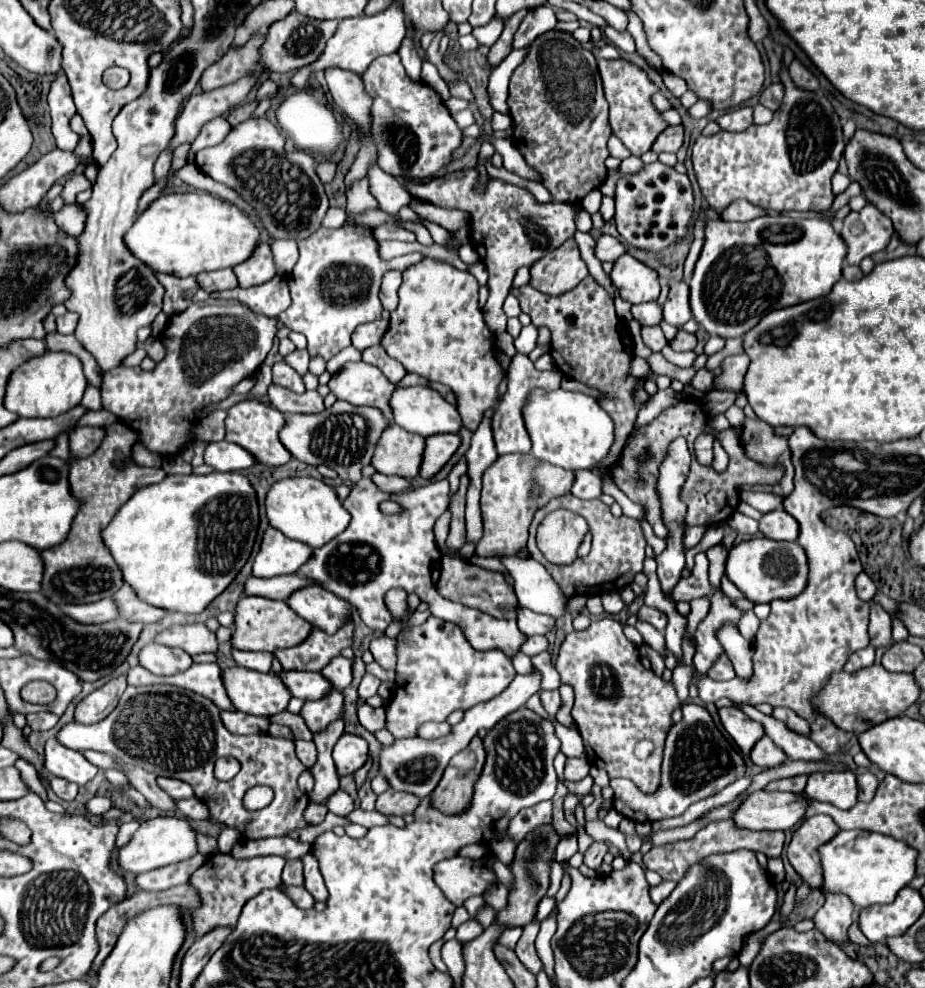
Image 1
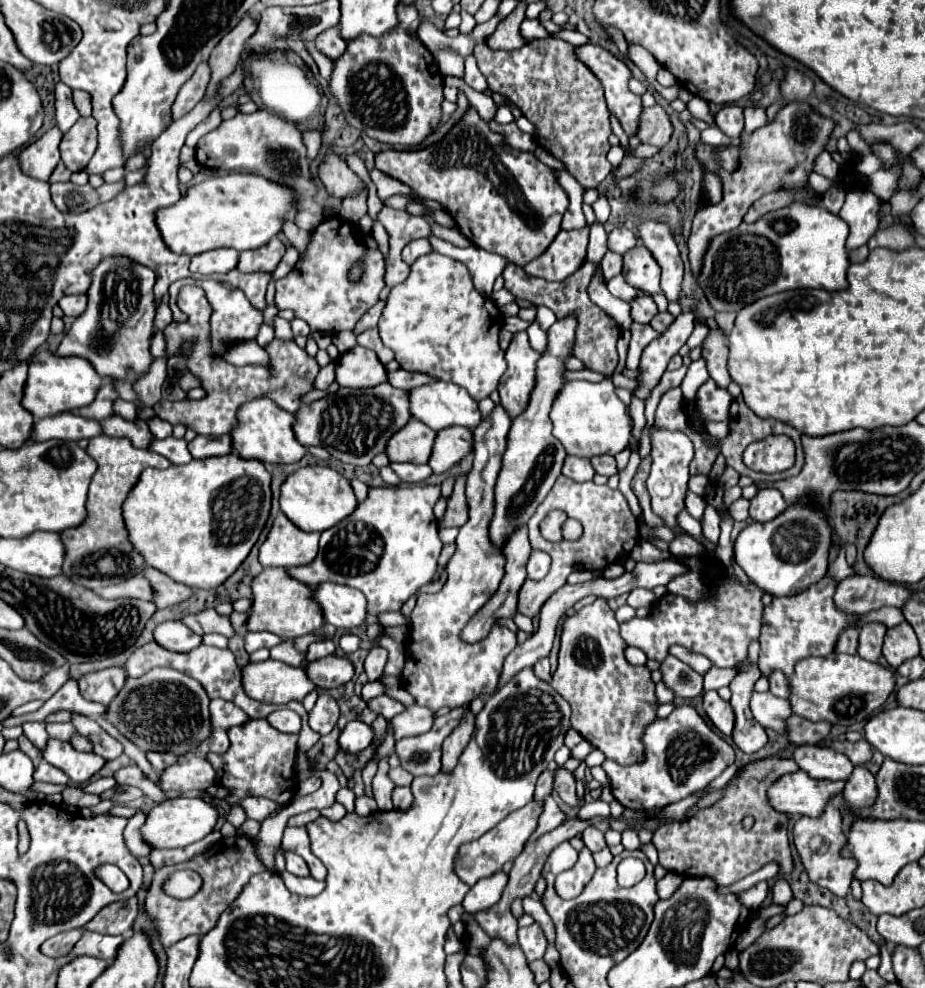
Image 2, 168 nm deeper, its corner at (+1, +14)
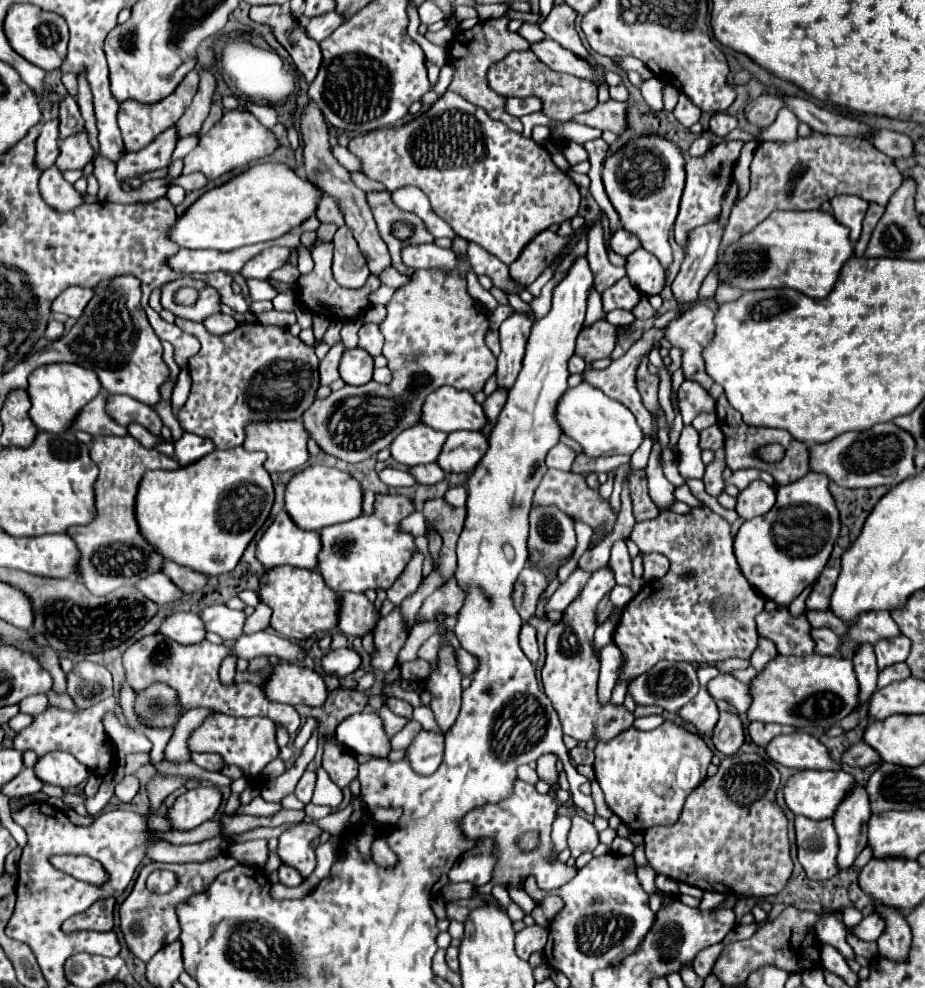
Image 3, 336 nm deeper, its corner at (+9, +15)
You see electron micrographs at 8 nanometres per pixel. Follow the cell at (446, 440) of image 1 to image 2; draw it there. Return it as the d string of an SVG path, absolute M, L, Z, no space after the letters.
M449 426L449 430L439 430L429 466L435 474L447 472L453 464L463 460L473 450L473 432L463 426Z

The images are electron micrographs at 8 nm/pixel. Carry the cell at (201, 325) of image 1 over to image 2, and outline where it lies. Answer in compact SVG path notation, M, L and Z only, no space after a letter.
M185 278L185 280L177 280L177 282L173 282L173 286L169 286L169 296L171 296L169 308L171 308L171 312L173 312L173 320L175 320L175 322L185 322L185 318L187 318L187 316L179 310L179 306L177 306L177 294L179 294L179 290L181 290L185 284L195 284L195 286L203 288L203 290L205 290L205 296L209 298L209 304L211 304L211 308L213 308L213 314L211 314L211 320L209 320L209 324L211 324L209 342L211 342L211 354L213 354L213 356L223 356L223 350L225 350L225 348L229 348L229 346L233 346L233 344L241 344L241 342L253 340L253 338L257 336L257 332L259 332L259 328L261 328L261 324L263 324L263 312L257 310L257 308L247 300L247 296L245 296L241 290L237 290L237 288L229 286L229 284L223 284L223 282L215 282L215 280Z

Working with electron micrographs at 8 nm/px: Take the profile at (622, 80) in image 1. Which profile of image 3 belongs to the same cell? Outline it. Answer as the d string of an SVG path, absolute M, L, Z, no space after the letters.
M543 39L539 43L533 43L531 51L537 55L539 61L543 61L553 71L569 73L569 75L575 75L575 77L581 77L581 79L589 79L595 85L603 79L603 75L601 75L597 65L591 65L591 63L579 59L571 51L563 49L557 41Z

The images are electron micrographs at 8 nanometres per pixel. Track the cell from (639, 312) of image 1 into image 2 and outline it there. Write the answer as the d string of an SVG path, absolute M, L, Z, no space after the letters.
M623 274L615 276L613 280L609 280L609 282L607 282L607 288L609 288L609 292L611 292L615 298L619 298L619 300L631 302L631 300L635 300L635 298L639 296L639 290L637 290L637 288L631 288L629 284L625 284Z

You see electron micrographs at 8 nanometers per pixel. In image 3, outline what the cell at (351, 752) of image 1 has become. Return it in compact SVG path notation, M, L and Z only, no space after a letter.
M355 713L339 723L337 741L355 755L387 757L391 751L389 735L377 713Z

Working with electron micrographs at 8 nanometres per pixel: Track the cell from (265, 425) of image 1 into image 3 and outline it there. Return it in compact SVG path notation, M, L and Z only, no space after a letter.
M271 421L249 425L243 449L267 453L265 469L269 473L285 473L307 463L309 433L303 421Z

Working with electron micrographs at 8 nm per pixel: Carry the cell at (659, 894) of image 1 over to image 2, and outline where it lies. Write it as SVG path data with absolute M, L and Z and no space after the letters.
M667 872L661 880L657 880L657 894L659 899L666 900L679 888L679 884L683 882L683 876L677 872Z

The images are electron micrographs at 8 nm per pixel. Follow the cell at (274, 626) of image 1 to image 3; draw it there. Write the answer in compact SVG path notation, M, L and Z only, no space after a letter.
M277 567L265 573L261 581L261 601L273 609L271 627L287 639L307 639L317 631L329 631L337 627L337 613L341 609L341 595L329 589L317 571L297 567Z

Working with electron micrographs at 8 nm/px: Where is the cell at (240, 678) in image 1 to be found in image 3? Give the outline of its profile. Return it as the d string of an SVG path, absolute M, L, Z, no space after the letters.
M279 665L273 669L267 685L263 687L271 701L287 705L309 705L321 707L327 701L327 685L321 673L299 667L299 665Z

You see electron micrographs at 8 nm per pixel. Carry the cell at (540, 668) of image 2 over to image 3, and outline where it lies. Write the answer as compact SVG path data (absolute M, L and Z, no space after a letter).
M523 623L523 627L521 627L519 645L521 645L523 653L529 657L529 661L531 663L537 663L539 649L537 649L537 639L535 639L535 627L531 627L529 623Z

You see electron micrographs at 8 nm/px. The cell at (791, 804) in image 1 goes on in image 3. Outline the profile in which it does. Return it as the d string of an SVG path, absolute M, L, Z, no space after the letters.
M799 771L785 785L785 803L795 815L805 815L809 819L831 819L855 783L855 777L845 771Z

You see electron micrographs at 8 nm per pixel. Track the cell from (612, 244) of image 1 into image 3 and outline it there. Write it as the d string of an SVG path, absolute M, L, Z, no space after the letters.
M623 227L613 235L613 239L611 239L611 249L617 253L617 255L621 255L621 257L629 257L635 249L639 249L641 247L641 241L639 241L639 237L635 235L635 233L629 233L629 231L625 231Z

